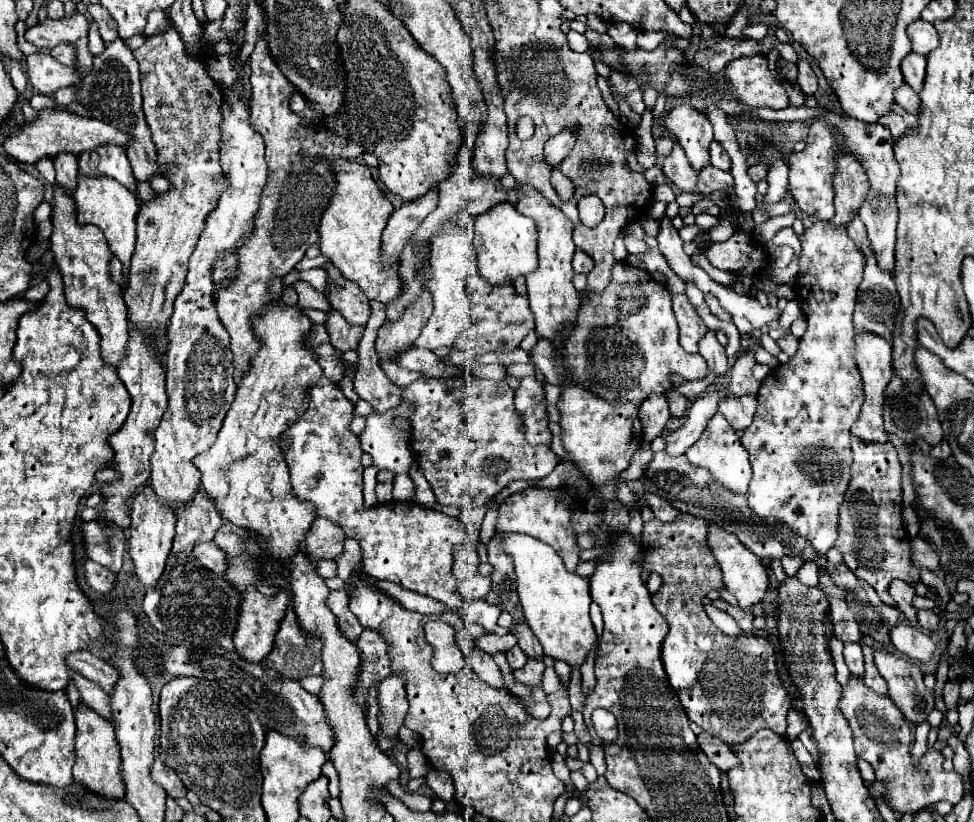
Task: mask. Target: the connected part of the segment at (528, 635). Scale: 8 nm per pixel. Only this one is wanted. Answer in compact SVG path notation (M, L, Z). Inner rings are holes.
M522 620L518 622L518 626L514 628L514 634L518 636L518 646L524 650L524 654L532 660L542 660L544 658L544 650L538 642L538 638L534 636L534 632L530 632L528 624Z

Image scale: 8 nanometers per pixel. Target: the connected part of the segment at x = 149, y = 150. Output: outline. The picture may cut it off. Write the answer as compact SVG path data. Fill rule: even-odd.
M116 38L114 42L104 46L104 52L94 56L92 70L80 80L78 86L60 88L54 94L56 102L60 106L68 104L80 104L84 106L94 118L104 120L112 124L114 128L122 130L130 136L130 142L126 146L128 160L132 164L136 180L150 180L152 176L160 174L156 166L156 148L150 138L150 128L146 124L146 116L142 112L142 94L140 94L140 72L138 62L132 56L132 50L126 46L122 38Z

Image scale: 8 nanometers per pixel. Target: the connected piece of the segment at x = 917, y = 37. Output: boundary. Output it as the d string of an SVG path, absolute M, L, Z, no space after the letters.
M924 20L912 22L908 28L908 36L912 42L912 50L922 56L926 56L934 48L938 48L938 32L932 24L928 24Z

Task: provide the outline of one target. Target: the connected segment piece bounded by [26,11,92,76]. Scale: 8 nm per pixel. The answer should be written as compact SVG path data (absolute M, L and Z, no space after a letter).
M78 11L72 15L72 18L46 20L44 24L36 24L28 28L26 40L46 48L54 48L60 42L72 42L78 50L82 76L90 70L92 54L88 50L88 21L82 14L78 14Z

